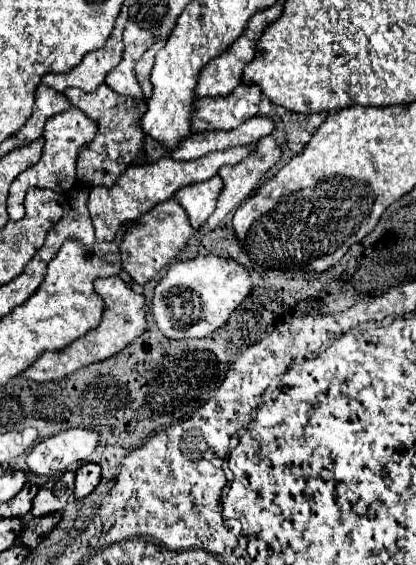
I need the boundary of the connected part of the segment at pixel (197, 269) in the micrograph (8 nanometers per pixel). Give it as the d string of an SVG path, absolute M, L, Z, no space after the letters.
M200 255L190 261L178 261L160 279L154 289L152 313L158 329L168 339L204 339L222 327L236 307L252 291L248 269L236 259L220 255Z

